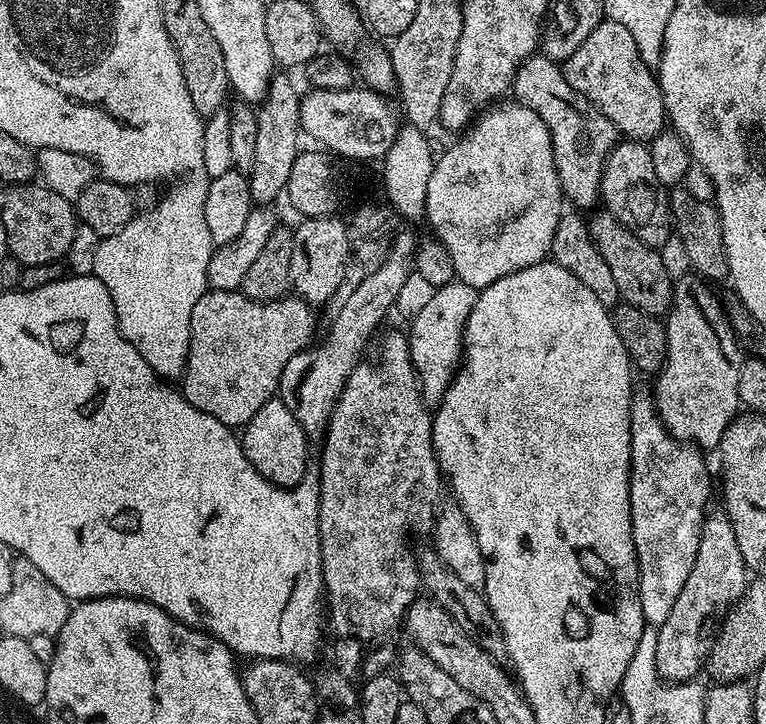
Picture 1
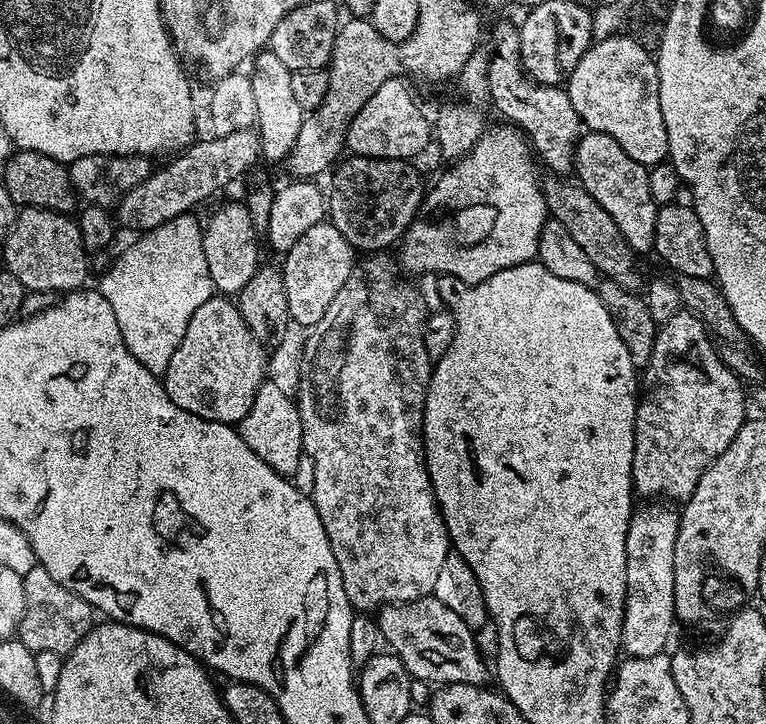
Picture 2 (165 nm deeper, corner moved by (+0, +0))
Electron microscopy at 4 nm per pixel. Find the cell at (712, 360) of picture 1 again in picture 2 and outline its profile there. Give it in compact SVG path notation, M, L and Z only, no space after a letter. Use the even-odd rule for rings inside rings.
M681 310L678 314L674 314L674 318L670 318L665 324L659 325L656 341L654 342L654 350L650 354L650 362L642 369L642 391L639 393L636 406L632 486L637 497L663 498L668 502L676 502L672 500L683 502L688 499L690 494L694 494L694 486L698 486L698 478L702 478L702 474L706 474L708 467L724 453L726 446L730 446L730 442L734 442L734 434L738 434L738 430L744 425L746 419L746 413L744 413L744 404L746 408L746 388L743 388L740 383L742 383L741 377L735 376L726 366L726 362L722 362L712 336L708 333L708 327L693 312Z

